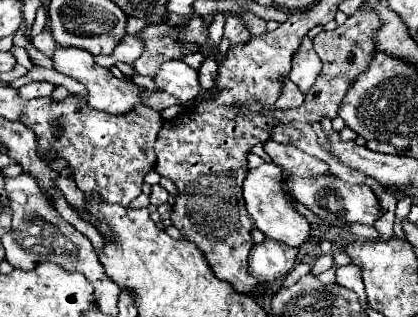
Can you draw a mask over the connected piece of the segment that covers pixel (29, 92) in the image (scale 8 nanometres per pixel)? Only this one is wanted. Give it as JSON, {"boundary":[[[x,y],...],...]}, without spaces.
{"boundary":[[[31,82],[23,88],[19,88],[19,94],[25,98],[25,100],[31,100],[35,96],[51,96],[51,92],[55,90],[55,84],[51,82]]]}

